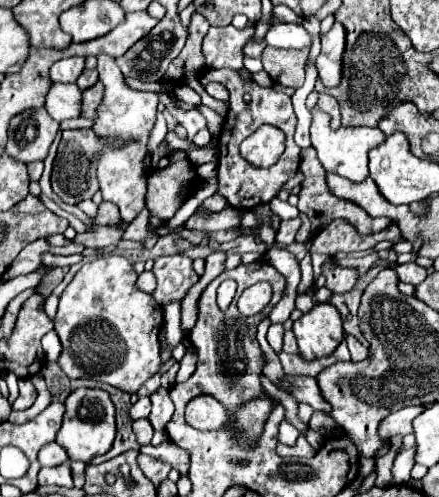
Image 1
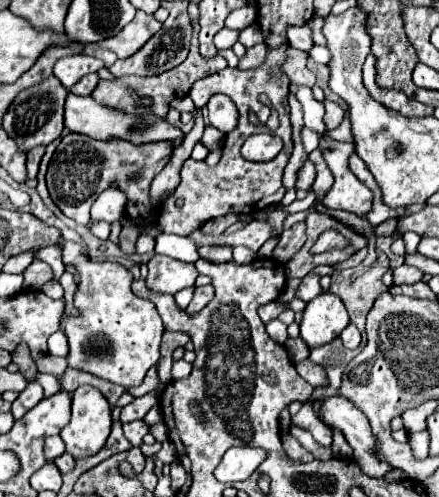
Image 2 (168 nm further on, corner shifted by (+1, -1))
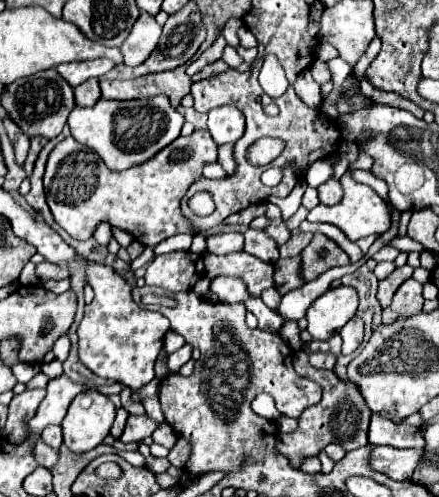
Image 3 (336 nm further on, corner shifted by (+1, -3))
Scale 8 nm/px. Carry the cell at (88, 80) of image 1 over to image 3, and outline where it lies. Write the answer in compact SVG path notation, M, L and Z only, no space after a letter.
M87 79L85 83L77 85L73 89L75 93L75 103L81 105L81 107L91 107L99 97L101 97L101 91L99 91L99 79Z

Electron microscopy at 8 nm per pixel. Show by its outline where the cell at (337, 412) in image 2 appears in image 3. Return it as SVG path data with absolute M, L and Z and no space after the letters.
M371 443L369 447L371 447L371 453L369 453L371 469L385 473L395 481L411 479L417 467L417 461L423 455L423 449L395 449L395 447L379 447Z

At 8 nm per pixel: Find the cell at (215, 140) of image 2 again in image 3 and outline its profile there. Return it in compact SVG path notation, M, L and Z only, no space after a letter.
M193 131L189 137L175 139L145 163L125 171L109 169L103 159L73 137L63 139L49 155L45 169L45 195L55 221L75 239L89 239L99 221L109 221L131 233L143 245L155 247L159 241L177 235L193 233L189 221L179 211L179 201L205 163L217 159L217 143L209 131Z

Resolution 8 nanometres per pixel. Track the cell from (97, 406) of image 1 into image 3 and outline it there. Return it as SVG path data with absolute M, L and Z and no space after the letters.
M99 391L79 393L63 419L63 443L75 453L95 449L111 431L115 405Z

